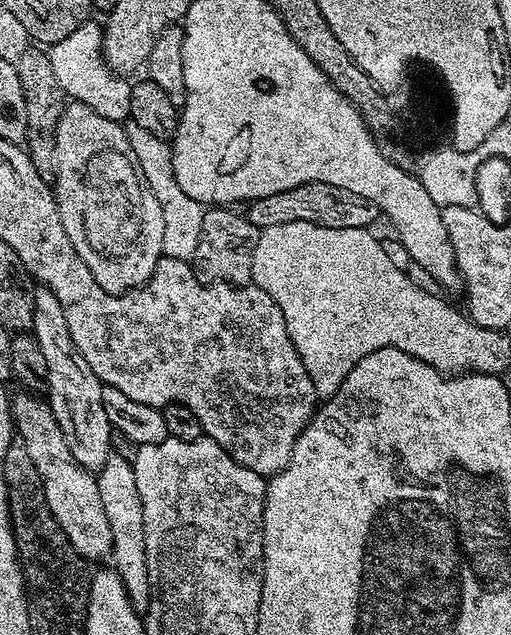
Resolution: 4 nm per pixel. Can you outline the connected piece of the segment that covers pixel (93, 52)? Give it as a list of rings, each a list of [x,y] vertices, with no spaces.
[[[89,20],[78,24],[78,28],[74,28],[66,40],[51,43],[47,56],[62,92],[71,101],[86,104],[86,108],[98,112],[98,116],[106,116],[106,120],[123,123],[128,118],[133,83],[127,77],[115,74],[106,64],[104,28],[99,21]]]

